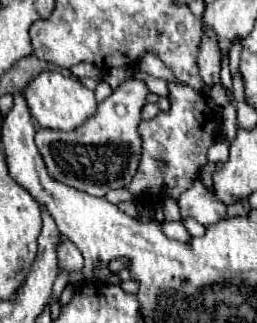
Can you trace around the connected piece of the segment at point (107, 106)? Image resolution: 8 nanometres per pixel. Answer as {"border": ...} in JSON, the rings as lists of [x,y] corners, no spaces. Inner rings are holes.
{"border":[[[128,79],[124,81],[108,99],[104,99],[98,105],[96,115],[92,115],[82,127],[66,133],[66,131],[54,131],[54,129],[38,129],[36,131],[36,147],[42,155],[42,161],[46,163],[46,171],[52,179],[66,183],[68,187],[86,191],[88,195],[104,197],[110,189],[122,189],[126,187],[136,171],[138,171],[138,159],[142,155],[142,137],[140,137],[140,123],[142,123],[142,109],[148,99],[148,87],[142,79]]]}

